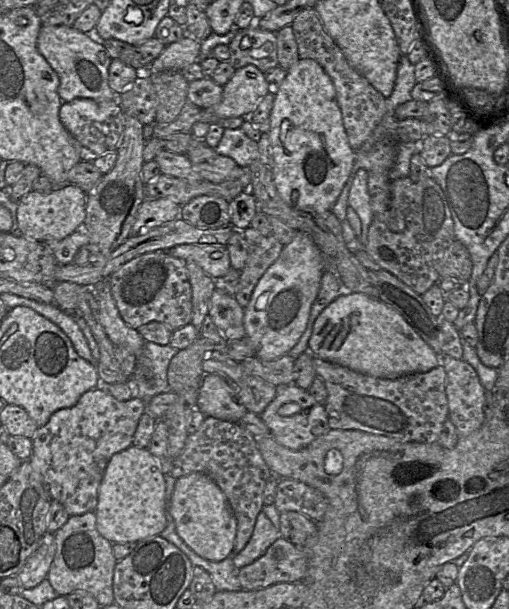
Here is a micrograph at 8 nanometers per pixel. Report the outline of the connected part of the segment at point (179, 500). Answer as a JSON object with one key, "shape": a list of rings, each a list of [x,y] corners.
{"shape":[[[192,472],[177,478],[170,497],[169,512],[176,533],[197,555],[214,562],[222,561],[230,555],[234,548],[237,520],[225,494],[209,476]]]}

